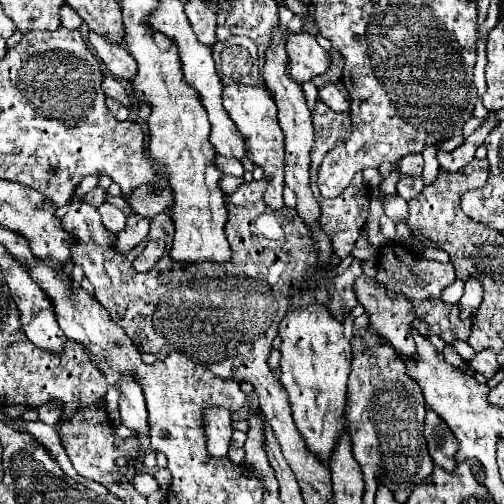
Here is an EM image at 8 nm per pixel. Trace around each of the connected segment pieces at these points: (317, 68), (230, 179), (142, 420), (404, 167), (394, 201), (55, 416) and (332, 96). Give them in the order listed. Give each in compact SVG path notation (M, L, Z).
M286 31L284 35L286 53L288 53L288 73L296 83L306 83L314 75L320 75L330 65L330 53L318 45L316 37L308 31L292 33Z
M224 174L220 179L220 188L226 195L232 194L245 180L242 177Z
M124 373L122 375L122 385L120 385L120 421L128 429L132 429L136 435L148 435L148 413L146 413L146 403L142 389L138 383Z
M414 153L414 155L406 155L404 159L400 159L396 163L396 171L404 177L420 177L422 173L422 155Z
M396 195L396 197L390 197L390 199L384 201L384 213L386 213L394 223L406 221L406 217L408 217L408 205L406 205L406 201L400 199L398 195Z
M48 401L48 405L40 405L38 413L40 413L38 419L48 425L54 425L56 421L60 421L60 405L56 405L54 401Z
M324 85L318 89L318 99L324 101L332 111L348 111L350 109L350 97L348 91L342 85Z

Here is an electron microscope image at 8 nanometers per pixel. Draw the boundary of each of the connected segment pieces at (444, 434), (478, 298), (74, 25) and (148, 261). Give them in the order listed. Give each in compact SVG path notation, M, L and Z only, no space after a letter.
M432 409L426 411L424 437L426 437L428 451L430 451L430 457L434 459L434 463L440 465L442 469L446 469L448 473L452 473L456 467L456 459L454 459L456 437L452 437L452 431L448 429L448 425L444 425L444 421L440 421L440 417L436 413L432 413Z
M470 277L470 279L466 281L464 295L462 295L462 299L458 301L458 303L464 307L462 317L468 317L468 315L470 315L470 311L474 311L474 309L478 309L478 307L480 307L480 303L482 303L482 295L484 295L482 283L480 283L476 277Z
M64 3L62 9L60 9L60 21L62 21L62 25L64 25L66 29L78 29L78 27L82 25L78 13L72 11L72 7L66 5L66 3Z
M148 241L146 249L134 259L134 267L138 271L148 271L164 253L164 241Z

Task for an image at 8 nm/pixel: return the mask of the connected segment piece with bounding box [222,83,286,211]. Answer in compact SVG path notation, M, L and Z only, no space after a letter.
M242 83L226 85L224 87L224 109L230 115L230 119L236 123L238 131L246 139L246 149L248 149L248 159L254 165L260 165L264 169L266 177L272 177L264 201L270 209L280 211L284 209L284 199L282 199L282 189L284 189L284 133L278 123L278 107L272 97L272 93L266 87L250 87Z

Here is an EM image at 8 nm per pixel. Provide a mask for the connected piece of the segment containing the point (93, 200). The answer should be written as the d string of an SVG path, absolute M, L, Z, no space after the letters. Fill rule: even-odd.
M94 187L92 191L88 191L86 195L84 195L84 201L88 201L88 205L92 205L92 207L100 207L102 203L104 203L104 189L100 189L100 187Z

